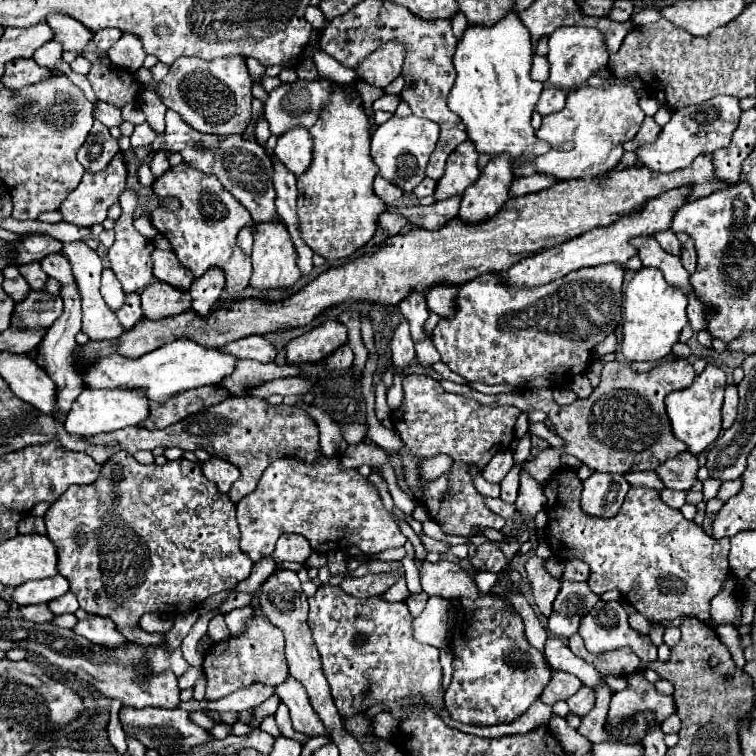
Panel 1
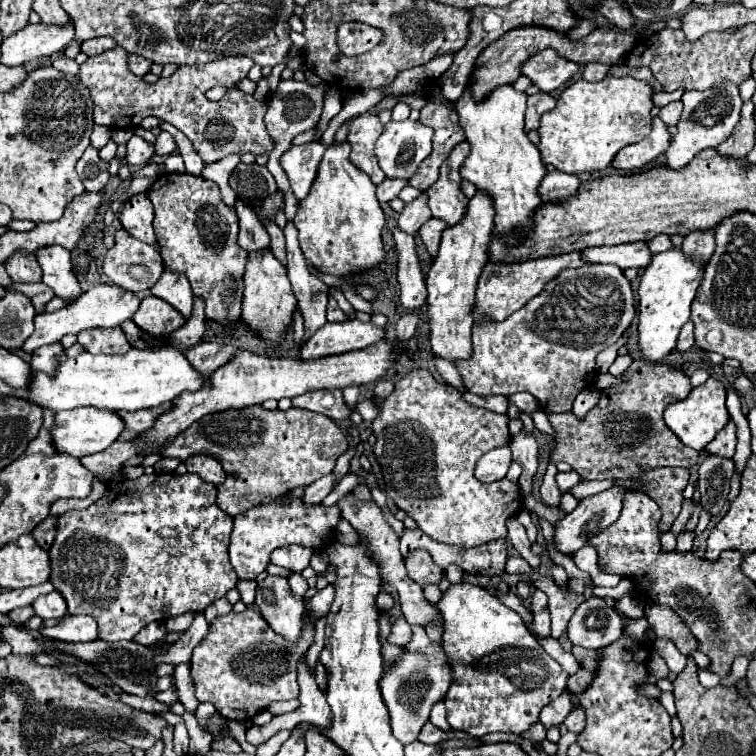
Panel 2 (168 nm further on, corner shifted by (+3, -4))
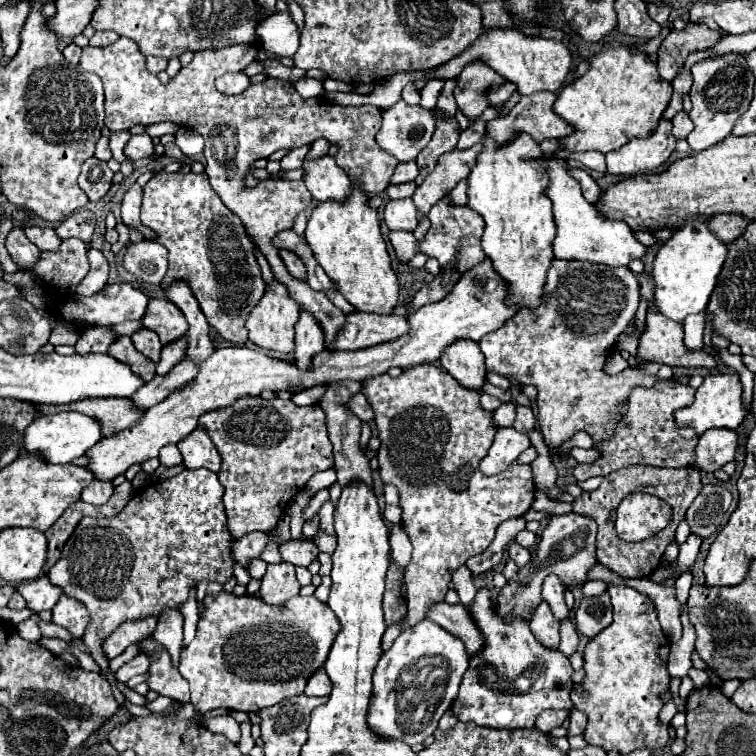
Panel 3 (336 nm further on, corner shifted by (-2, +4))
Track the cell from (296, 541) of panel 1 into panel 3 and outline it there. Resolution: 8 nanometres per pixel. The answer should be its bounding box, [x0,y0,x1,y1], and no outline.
[280,541,318,567]

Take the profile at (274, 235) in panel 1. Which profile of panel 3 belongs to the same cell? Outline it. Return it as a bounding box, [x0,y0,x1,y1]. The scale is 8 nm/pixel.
[246,281,300,353]

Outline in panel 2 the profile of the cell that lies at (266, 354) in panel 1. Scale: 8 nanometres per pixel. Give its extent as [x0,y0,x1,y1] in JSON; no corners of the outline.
[185,343,235,375]

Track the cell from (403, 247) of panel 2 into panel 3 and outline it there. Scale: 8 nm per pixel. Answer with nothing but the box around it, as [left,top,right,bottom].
[384,199,418,233]

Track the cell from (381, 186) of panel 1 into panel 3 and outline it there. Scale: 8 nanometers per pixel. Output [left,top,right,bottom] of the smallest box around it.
[390,161,418,185]

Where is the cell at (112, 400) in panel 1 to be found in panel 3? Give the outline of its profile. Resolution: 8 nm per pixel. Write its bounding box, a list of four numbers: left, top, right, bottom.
[24,411,102,463]

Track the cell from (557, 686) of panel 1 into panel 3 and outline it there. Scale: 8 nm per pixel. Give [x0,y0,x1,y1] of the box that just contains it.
[536,709,570,733]

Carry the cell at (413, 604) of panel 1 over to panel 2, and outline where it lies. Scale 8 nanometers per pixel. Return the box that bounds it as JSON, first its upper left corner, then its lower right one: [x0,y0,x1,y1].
[379,627,453,745]

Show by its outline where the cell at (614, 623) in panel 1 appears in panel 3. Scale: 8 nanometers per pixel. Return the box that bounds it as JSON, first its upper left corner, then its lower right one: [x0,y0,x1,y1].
[576,593,612,639]

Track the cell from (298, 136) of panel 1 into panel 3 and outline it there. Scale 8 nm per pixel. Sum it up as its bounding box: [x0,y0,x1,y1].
[302,155,350,201]

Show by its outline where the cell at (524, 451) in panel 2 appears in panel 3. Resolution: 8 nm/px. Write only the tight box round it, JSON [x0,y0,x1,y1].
[514,405,536,435]

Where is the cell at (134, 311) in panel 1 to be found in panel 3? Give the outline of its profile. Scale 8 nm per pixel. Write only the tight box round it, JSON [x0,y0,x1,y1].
[132,327,162,361]

